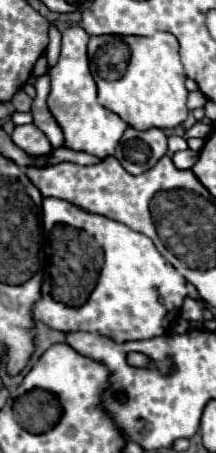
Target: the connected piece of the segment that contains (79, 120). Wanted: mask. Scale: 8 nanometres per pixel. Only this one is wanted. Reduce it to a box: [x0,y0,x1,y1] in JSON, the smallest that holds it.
[48,26,128,160]

